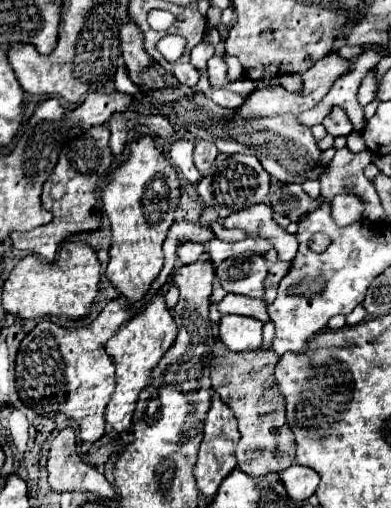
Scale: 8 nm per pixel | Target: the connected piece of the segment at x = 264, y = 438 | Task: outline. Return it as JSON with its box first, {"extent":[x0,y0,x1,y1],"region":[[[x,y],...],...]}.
{"extent":[211,343,295,477],"region":[[[215,343],[213,349],[215,365],[211,367],[213,389],[219,393],[221,401],[229,405],[239,421],[241,441],[237,445],[237,467],[251,475],[263,477],[267,473],[279,473],[293,465],[295,461],[295,437],[285,419],[285,403],[279,387],[275,387],[275,365],[279,359],[269,353],[269,349],[259,349],[251,353],[233,353],[223,343]]]}

